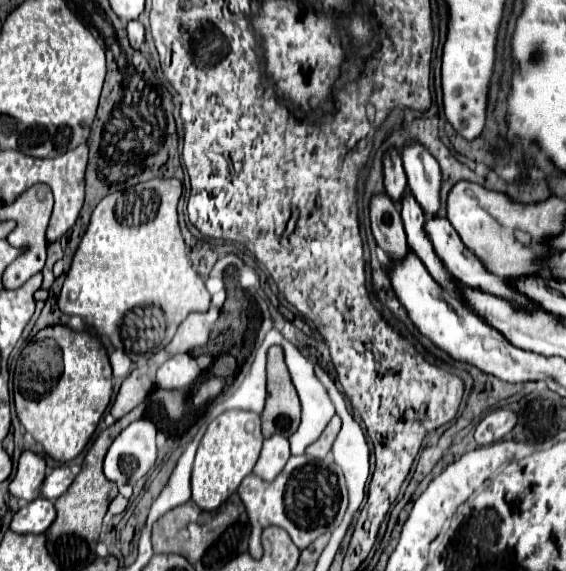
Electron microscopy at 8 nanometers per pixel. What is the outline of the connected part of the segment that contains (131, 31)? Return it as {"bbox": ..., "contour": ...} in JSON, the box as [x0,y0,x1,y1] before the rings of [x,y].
{"bbox":[128,20,144,48],"contour":[[[138,20],[128,22],[128,36],[130,36],[130,44],[134,48],[140,48],[140,44],[144,42],[144,26]]]}

